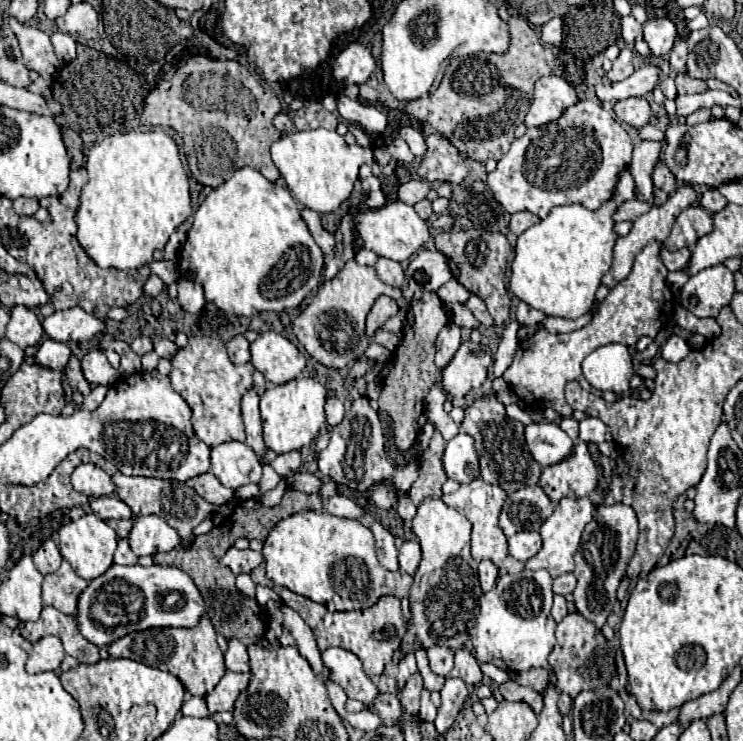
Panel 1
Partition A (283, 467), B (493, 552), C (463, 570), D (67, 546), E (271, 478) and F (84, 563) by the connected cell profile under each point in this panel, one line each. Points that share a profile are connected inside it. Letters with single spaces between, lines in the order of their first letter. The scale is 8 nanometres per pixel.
A
B
C
D F
E

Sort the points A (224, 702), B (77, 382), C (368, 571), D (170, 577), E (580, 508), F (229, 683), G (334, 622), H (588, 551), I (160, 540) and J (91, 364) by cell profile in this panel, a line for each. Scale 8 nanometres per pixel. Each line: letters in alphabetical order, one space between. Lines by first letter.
A F
B
C
D
E
G
H
I
J

